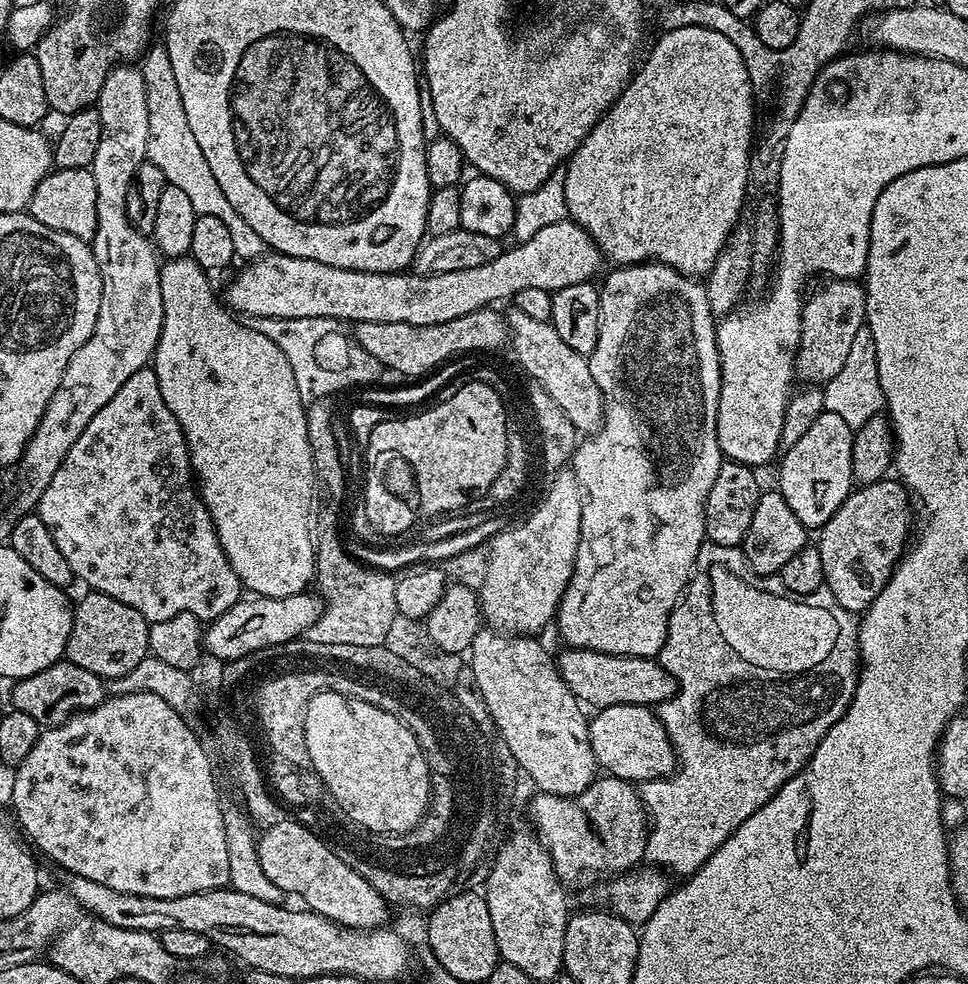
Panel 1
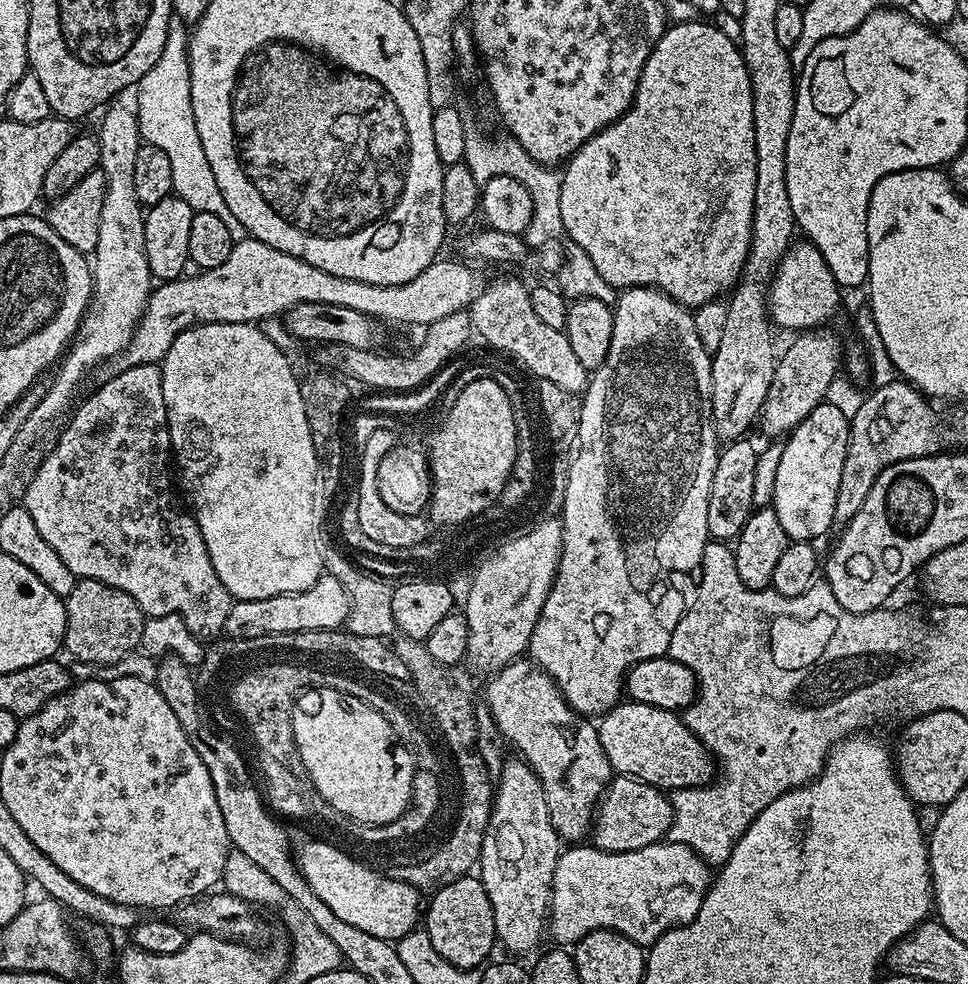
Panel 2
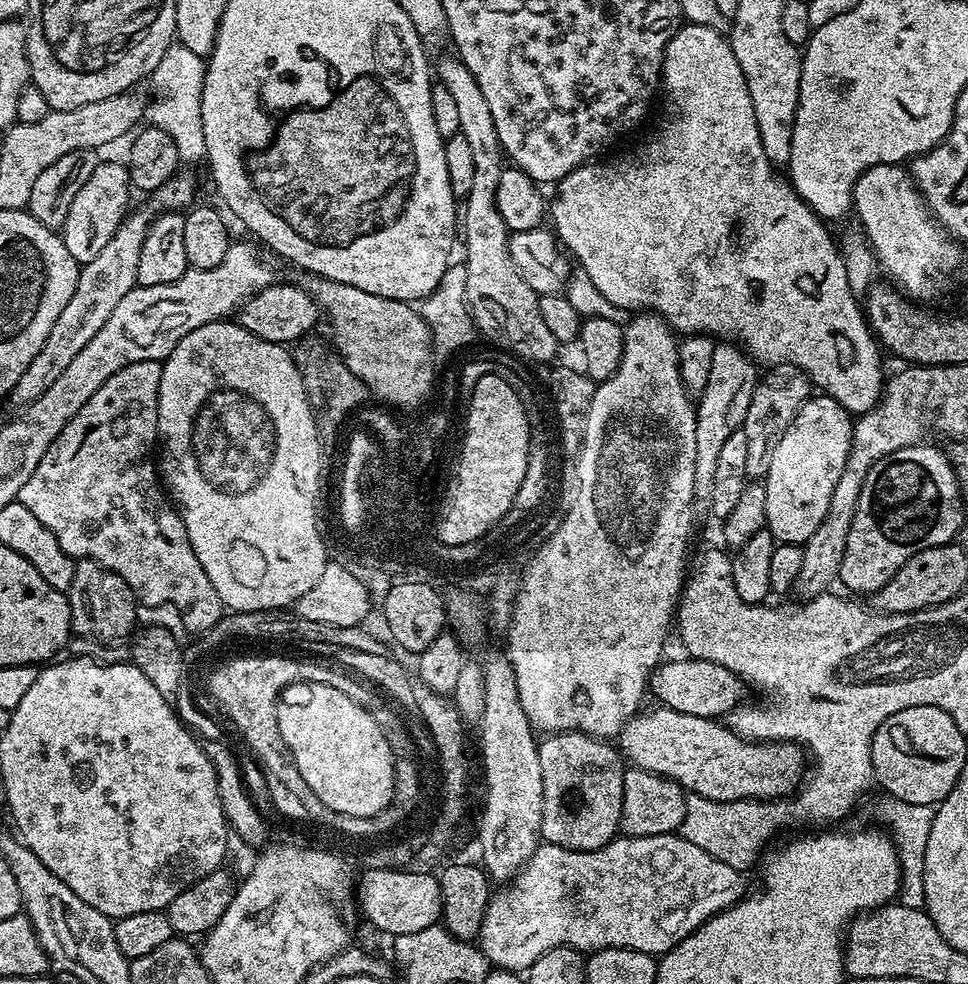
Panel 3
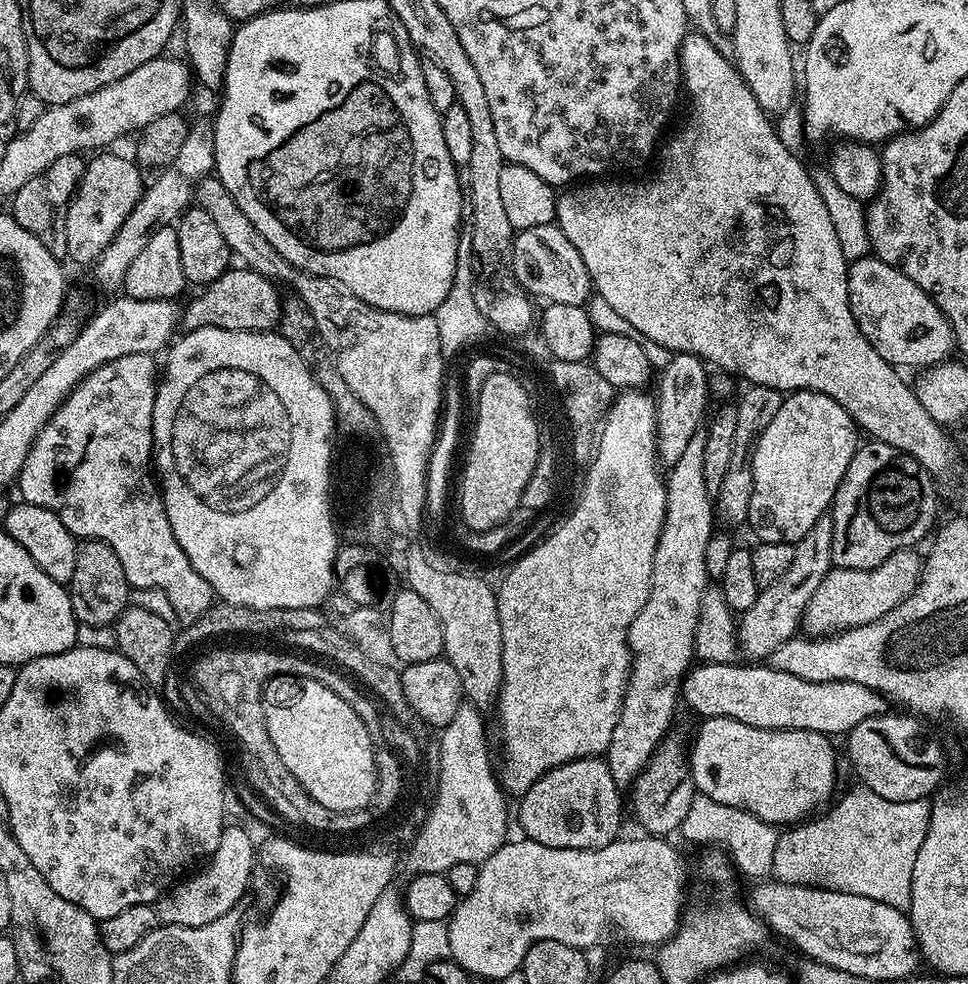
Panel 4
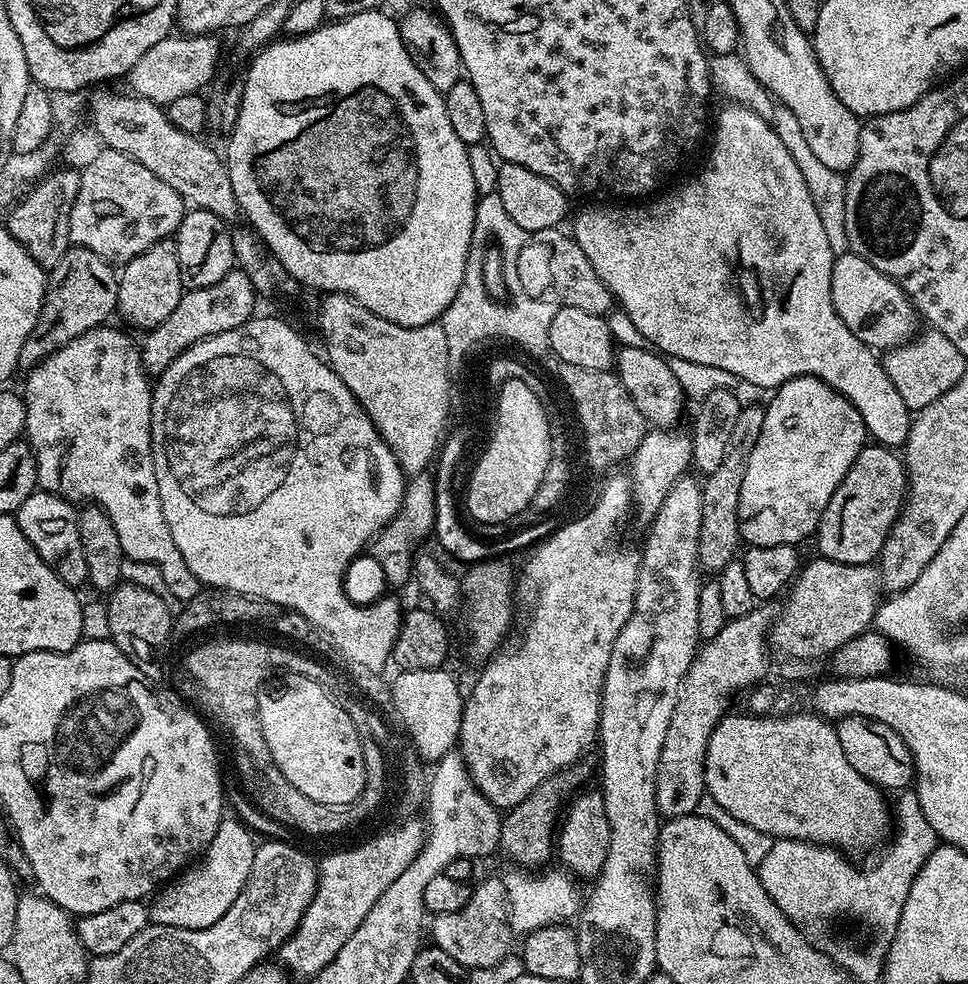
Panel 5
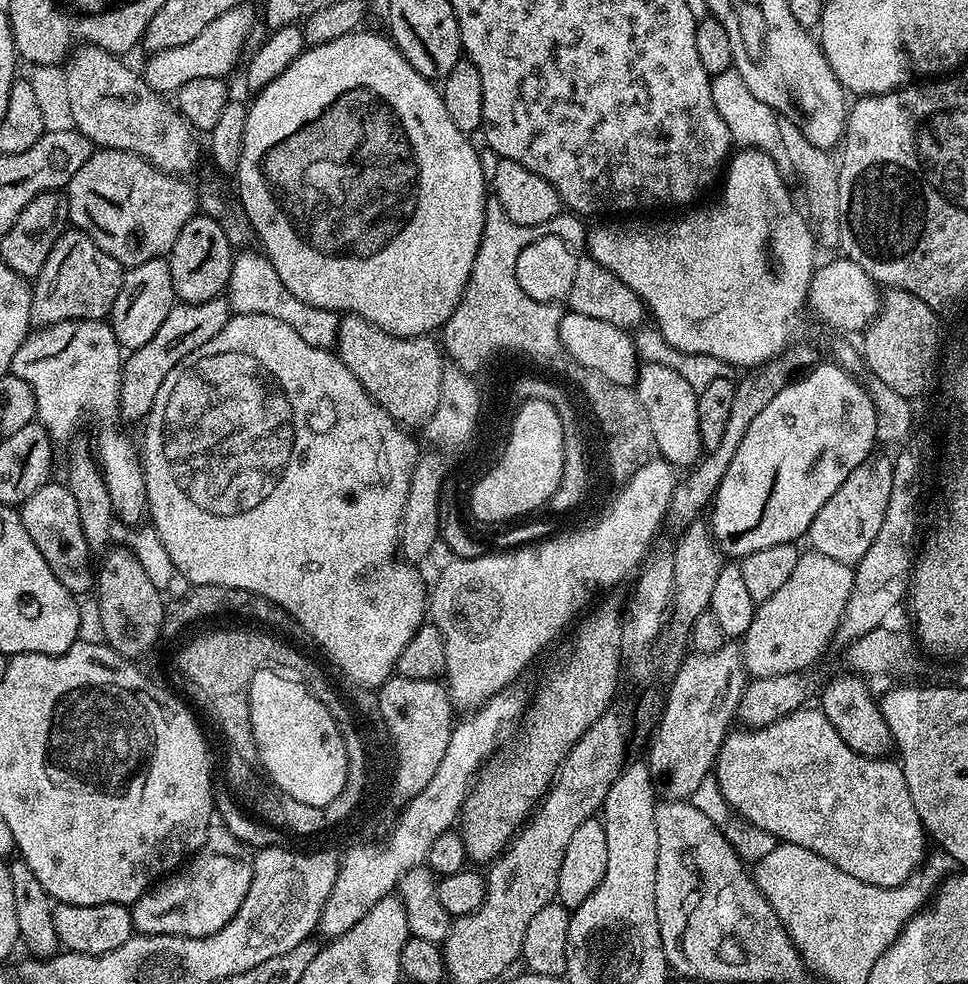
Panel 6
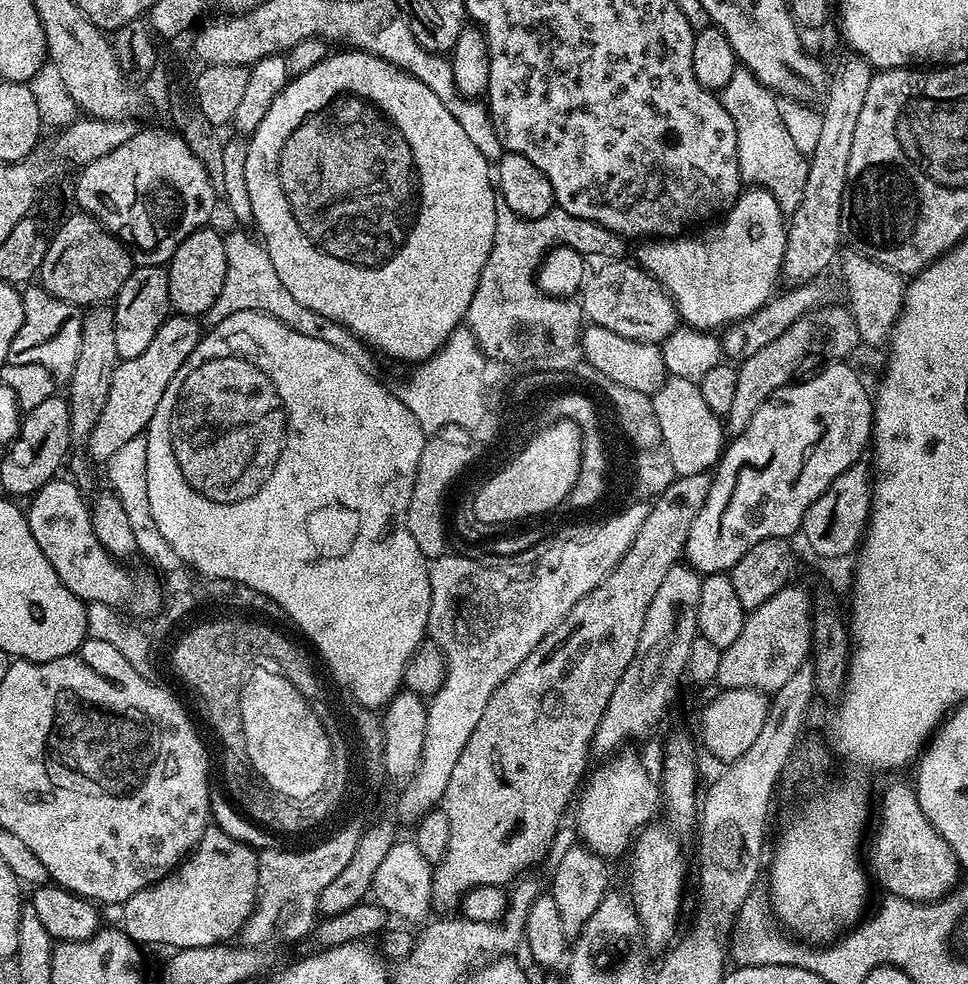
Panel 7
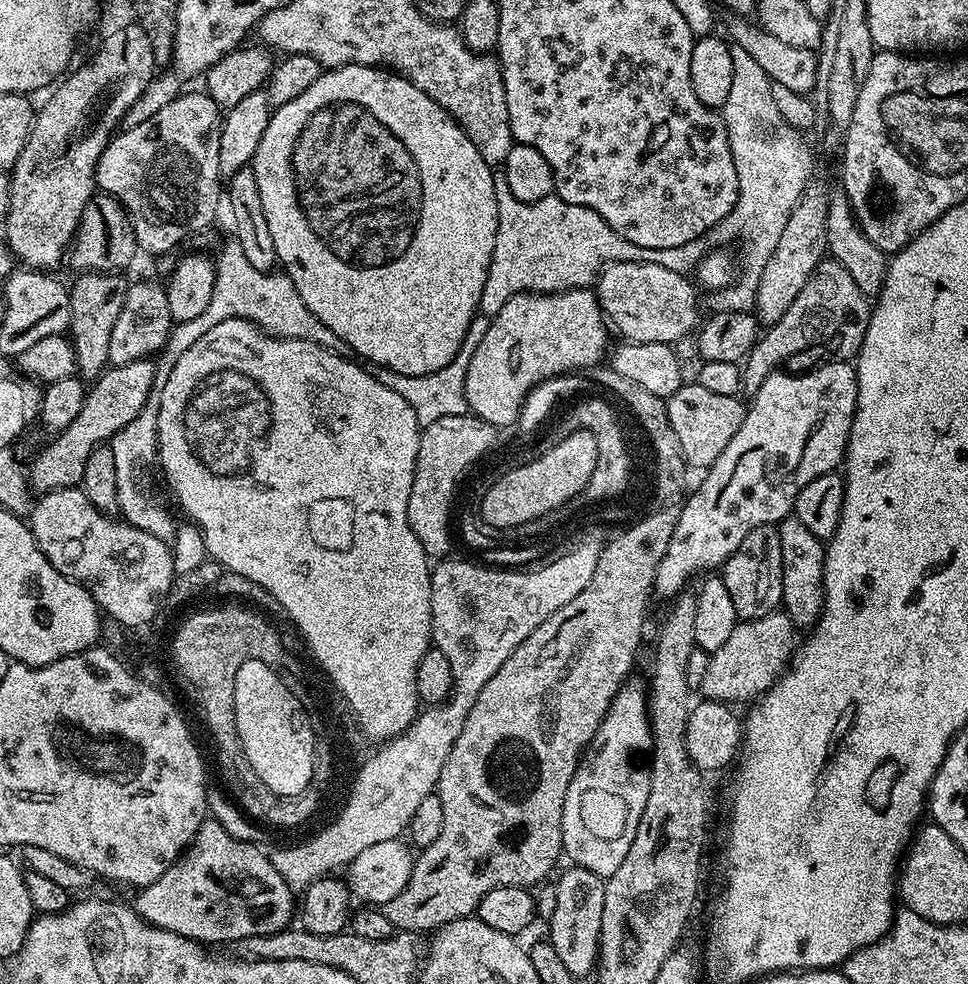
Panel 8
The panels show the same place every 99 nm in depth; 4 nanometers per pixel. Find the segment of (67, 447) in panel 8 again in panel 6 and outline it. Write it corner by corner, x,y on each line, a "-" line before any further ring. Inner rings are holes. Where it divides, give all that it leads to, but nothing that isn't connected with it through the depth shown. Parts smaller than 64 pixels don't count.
224,298
197,304
177,303
170,314
166,314
166,322
158,326
154,338
150,338
146,346
127,353
120,383
119,419
143,421
154,406
154,398
158,398
158,390
162,390
162,382
166,382
166,374
170,374
170,370
174,370
174,366
178,366
191,352
198,350
198,346
206,346
206,342
226,326
228,319
230,309

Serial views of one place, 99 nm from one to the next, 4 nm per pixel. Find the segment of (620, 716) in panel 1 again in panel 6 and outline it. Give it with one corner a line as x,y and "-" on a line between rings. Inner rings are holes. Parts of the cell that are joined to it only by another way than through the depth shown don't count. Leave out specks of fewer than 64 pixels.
805,706
794,710
790,714
786,714
786,718
782,718
765,728
740,730
744,732
736,731
729,731
728,737
722,742
720,753
716,756
714,775
720,787
722,798
726,798
729,808
741,821
766,829
777,841
802,846
806,850
826,858
834,866
838,866
838,870
850,874
850,878
858,878
862,882
874,886
893,888
902,882
906,882
906,878
910,878
910,874
914,874
920,869
920,865
923,864
925,855
929,851
930,840
925,833
924,823
918,818
918,810
914,810
914,798
910,798
904,769
895,759
863,756
862,753
856,753
842,740
838,731
834,730
834,726
826,718
826,714
816,706

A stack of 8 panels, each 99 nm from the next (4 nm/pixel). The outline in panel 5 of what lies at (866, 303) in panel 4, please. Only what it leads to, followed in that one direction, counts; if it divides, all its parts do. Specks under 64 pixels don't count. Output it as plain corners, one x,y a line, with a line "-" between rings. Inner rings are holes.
851,250
833,259
830,294
834,298
834,308
842,322
850,326
854,338
861,340
867,348
896,349
917,335
918,313
912,305
912,299
900,289
898,282
882,274
878,266
870,266
866,258
854,254

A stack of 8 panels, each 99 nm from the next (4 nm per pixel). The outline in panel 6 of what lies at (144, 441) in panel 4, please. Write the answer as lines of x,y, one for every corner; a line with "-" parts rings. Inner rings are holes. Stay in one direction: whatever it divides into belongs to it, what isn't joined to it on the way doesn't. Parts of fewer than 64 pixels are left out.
66,320
29,331
22,346
18,346
18,354
14,354
10,372
30,386
36,403
36,420
44,425
53,441
71,441
77,435
76,427
83,422
84,415
108,424
94,436
94,451
110,490
115,515
136,526
143,521
140,519
145,519
148,511
144,465
137,445
135,448
131,438
112,425
117,423
120,415
122,369
122,349
114,338
111,323

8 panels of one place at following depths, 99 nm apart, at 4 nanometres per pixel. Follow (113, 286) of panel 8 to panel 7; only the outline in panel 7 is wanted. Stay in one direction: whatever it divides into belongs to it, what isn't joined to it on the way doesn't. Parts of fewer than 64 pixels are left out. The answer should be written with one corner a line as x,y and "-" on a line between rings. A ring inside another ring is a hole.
92,306
87,309
82,322
82,346
78,350
78,362
74,362
74,370
66,384
73,441
84,442
92,435
94,426
102,415
102,406
106,406
106,398
110,395
110,382
121,361
118,346
114,343
115,321
111,307

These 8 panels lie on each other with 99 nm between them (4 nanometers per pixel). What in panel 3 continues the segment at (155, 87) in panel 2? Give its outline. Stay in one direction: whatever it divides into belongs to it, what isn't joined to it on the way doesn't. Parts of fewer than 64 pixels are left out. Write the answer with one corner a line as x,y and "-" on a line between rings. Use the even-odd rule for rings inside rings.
174,42
167,48
166,54
162,56
162,61
158,64
150,77
150,85
158,94
159,100
148,106
148,118
153,127
165,130
175,140
175,146
181,161
185,163
205,159
205,135
202,133
202,86
205,85
205,70
207,63
203,57
192,50
187,49
178,42

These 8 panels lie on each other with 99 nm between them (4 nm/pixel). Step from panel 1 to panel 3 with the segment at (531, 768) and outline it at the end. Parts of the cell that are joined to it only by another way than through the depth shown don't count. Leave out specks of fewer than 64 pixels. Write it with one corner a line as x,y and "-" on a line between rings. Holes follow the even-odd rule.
557,732
539,741
542,774
542,812
540,836
543,843
579,852
598,850
617,839
622,818
625,761
607,739
588,736
584,732

